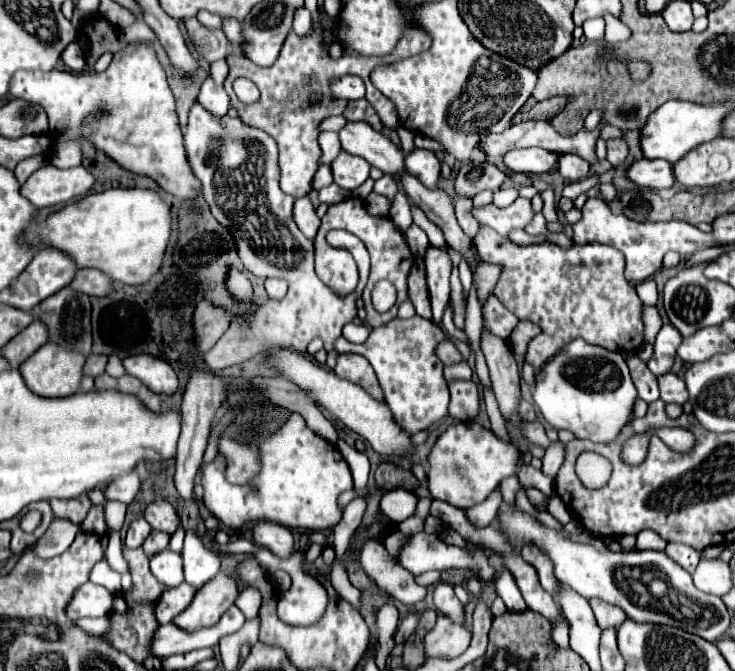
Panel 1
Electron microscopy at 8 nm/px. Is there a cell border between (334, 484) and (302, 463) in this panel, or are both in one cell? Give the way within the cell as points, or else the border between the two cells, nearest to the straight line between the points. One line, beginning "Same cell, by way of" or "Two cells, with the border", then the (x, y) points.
Same cell, by way of (320, 470)

